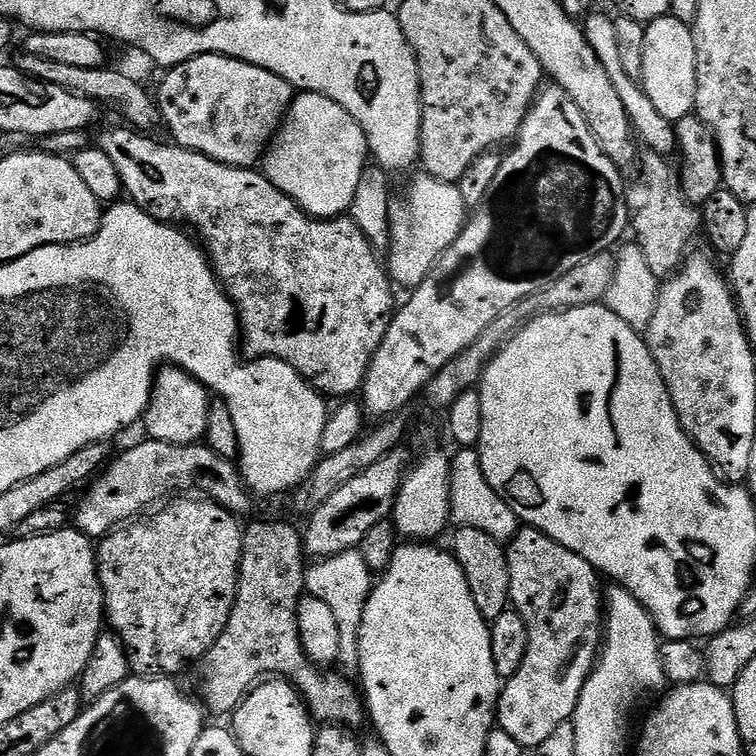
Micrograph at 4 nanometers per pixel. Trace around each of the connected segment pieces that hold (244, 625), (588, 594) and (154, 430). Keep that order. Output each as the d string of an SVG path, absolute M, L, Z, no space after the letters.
M260 520L244 528L236 604L224 633L216 639L203 661L202 704L209 713L217 712L225 717L235 713L257 684L269 674L275 674L295 684L313 721L324 726L339 724L349 730L359 729L359 724L365 723L366 705L361 689L339 671L321 670L304 653L298 634L298 602L306 592L305 571L306 553L299 527L296 529L280 520Z
M521 527L520 531L512 537L506 551L508 553L508 565L510 566L510 594L512 595L510 604L515 611L519 612L522 622L526 622L528 645L526 646L526 658L522 658L522 666L518 666L518 674L514 674L510 679L503 681L500 690L500 700L496 704L496 718L498 727L506 730L506 734L510 734L510 738L514 738L514 742L518 742L526 750L536 750L539 749L542 742L546 742L546 738L550 738L550 734L554 734L554 730L558 730L558 726L569 723L573 714L576 713L578 698L582 694L582 686L586 686L588 675L592 673L592 669L595 668L596 661L600 655L606 604L602 599L602 588L600 592L601 577L596 569L590 566L590 562L586 562L586 558L574 554L574 550L566 550L566 546L554 542L554 538L542 534L536 528Z
M164 366L156 373L156 381L152 383L152 397L148 403L148 409L142 417L142 425L149 437L153 440L161 440L167 444L199 444L206 434L206 418L210 414L212 400L210 393L203 384L199 384L188 372L175 366Z

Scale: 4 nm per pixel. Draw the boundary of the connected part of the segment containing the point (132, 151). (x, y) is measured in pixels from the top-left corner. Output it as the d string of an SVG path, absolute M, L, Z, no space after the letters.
M128 126L120 128L108 128L101 134L98 146L109 156L110 162L120 175L120 182L125 193L130 195L131 203L137 204L147 216L153 216L155 220L167 222L177 226L187 226L198 237L208 260L211 263L213 272L220 279L220 285L224 292L232 300L232 305L236 308L238 317L238 336L242 341L242 352L248 358L271 358L281 360L290 366L299 376L303 376L317 392L325 397L340 396L336 398L348 398L361 391L366 370L370 366L373 354L378 350L382 338L386 334L388 324L394 315L394 303L392 304L393 281L390 273L374 251L373 244L364 236L350 218L317 218L303 212L295 202L282 190L278 190L268 181L263 171L253 170L252 168L235 168L229 164L223 164L217 160L212 160L209 156L204 156L200 152L192 152L188 148L182 148L175 143L159 144L148 134L141 134Z

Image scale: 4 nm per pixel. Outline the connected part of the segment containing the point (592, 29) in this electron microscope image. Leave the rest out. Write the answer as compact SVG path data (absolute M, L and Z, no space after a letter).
M589 11L583 17L584 41L592 47L598 62L602 62L607 76L610 77L610 82L614 82L614 90L618 90L618 98L622 98L622 106L630 118L633 133L638 137L639 143L662 157L671 157L671 152L673 155L678 148L673 121L662 118L662 114L658 114L654 102L650 102L650 98L644 93L643 87L637 80L630 78L630 74L626 74L626 69L622 67L618 55L618 44L614 35L614 19L611 15L603 16L602 13L596 11Z

